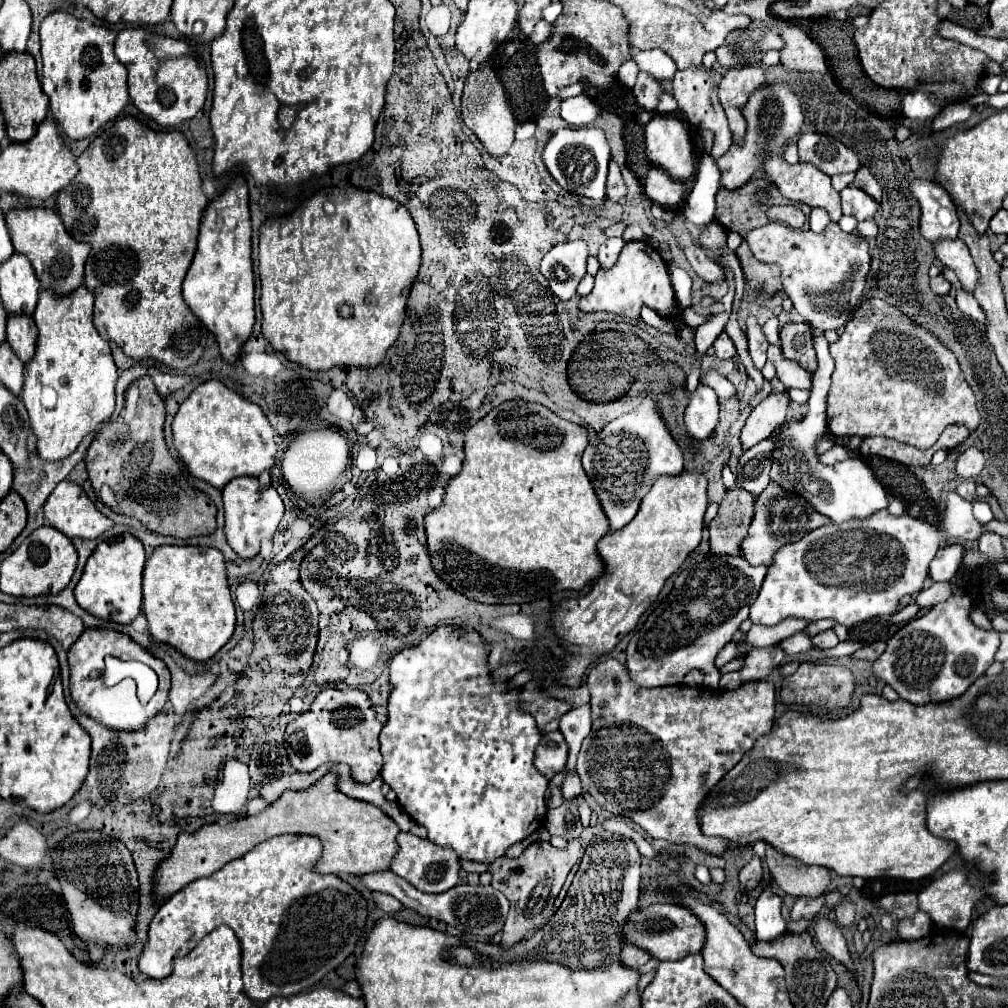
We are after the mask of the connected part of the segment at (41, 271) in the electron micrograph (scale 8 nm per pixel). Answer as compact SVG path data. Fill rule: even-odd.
M32 208L32 210L12 210L6 214L6 226L14 244L14 252L28 256L42 290L54 292L56 296L68 296L82 286L84 262L90 254L88 244L76 242L66 230L60 216L54 210Z

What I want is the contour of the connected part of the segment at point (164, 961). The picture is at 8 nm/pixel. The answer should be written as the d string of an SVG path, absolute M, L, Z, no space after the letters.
M282 834L266 840L264 844L258 844L244 858L224 864L214 874L186 884L182 890L172 894L170 900L166 900L152 918L148 928L148 942L138 960L140 972L150 978L166 978L172 972L176 958L192 952L206 934L226 924L240 938L242 956L246 960L246 970L242 970L244 990L252 1000L268 1002L276 996L308 992L312 984L322 980L330 970L338 968L354 952L354 946L362 936L368 920L368 904L358 890L334 874L314 872L320 856L322 844L316 836Z

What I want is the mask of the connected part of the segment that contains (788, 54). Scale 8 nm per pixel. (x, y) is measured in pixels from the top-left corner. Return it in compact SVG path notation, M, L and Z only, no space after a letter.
M794 24L782 28L784 48L780 50L780 62L786 70L800 70L800 72L828 72L822 48L812 42L804 30Z

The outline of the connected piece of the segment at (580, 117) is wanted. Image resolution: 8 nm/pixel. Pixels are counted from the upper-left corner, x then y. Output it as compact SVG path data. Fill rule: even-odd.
M586 94L568 98L560 104L560 116L572 126L588 126L600 118L602 108Z

